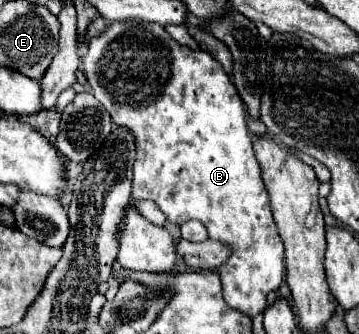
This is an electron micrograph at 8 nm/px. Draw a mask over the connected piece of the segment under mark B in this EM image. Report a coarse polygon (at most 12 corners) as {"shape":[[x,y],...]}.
{"shape":[[156,22],[82,58],[132,196],[232,246],[254,318],[284,244],[230,76]]}

